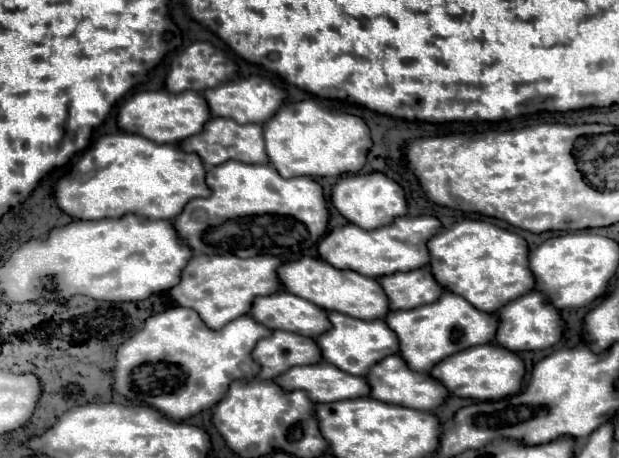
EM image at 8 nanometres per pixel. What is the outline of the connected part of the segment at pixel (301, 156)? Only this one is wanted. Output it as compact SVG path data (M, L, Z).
M311 98L281 106L281 110L263 124L263 138L269 164L277 166L277 172L283 178L355 174L363 168L371 148L369 128L361 118L329 112Z

